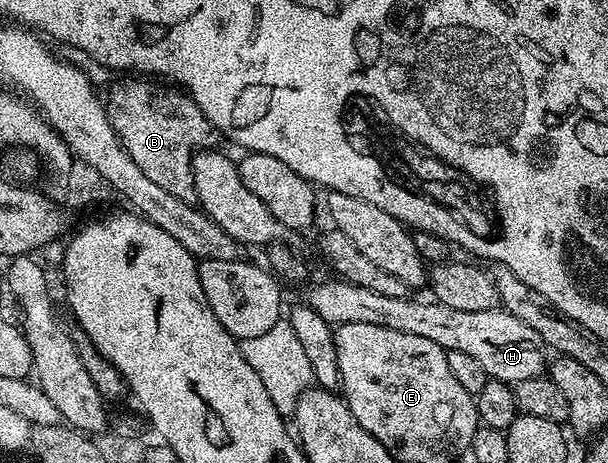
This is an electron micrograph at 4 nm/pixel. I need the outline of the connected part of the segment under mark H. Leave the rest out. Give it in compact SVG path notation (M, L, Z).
M335 280L320 281L317 285L309 284L303 290L303 300L307 305L318 311L318 315L322 315L322 319L326 319L333 327L346 323L374 323L374 327L390 327L390 331L422 335L422 339L431 339L445 351L462 351L478 359L488 378L493 381L515 383L522 379L543 377L549 368L550 353L542 335L538 335L538 331L533 331L531 327L526 327L522 319L514 319L514 315L510 315L502 307L490 311L457 311L435 299L415 301L415 296L412 295L381 295L379 291L358 287L353 281Z

